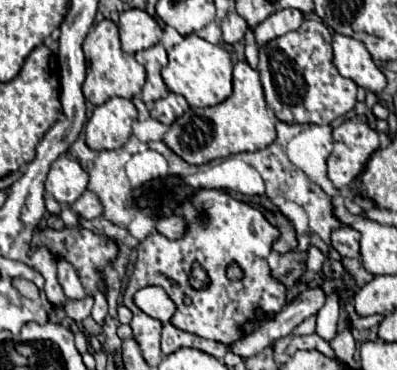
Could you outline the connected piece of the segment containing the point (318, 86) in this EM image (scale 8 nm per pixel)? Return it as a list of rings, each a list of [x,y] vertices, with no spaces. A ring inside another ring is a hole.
[[[303,21],[297,31],[289,31],[277,39],[271,39],[265,45],[259,45],[259,73],[265,89],[265,99],[275,111],[275,117],[285,123],[315,123],[329,125],[333,119],[351,111],[357,103],[357,83],[343,79],[331,61],[331,31],[321,21]]]

